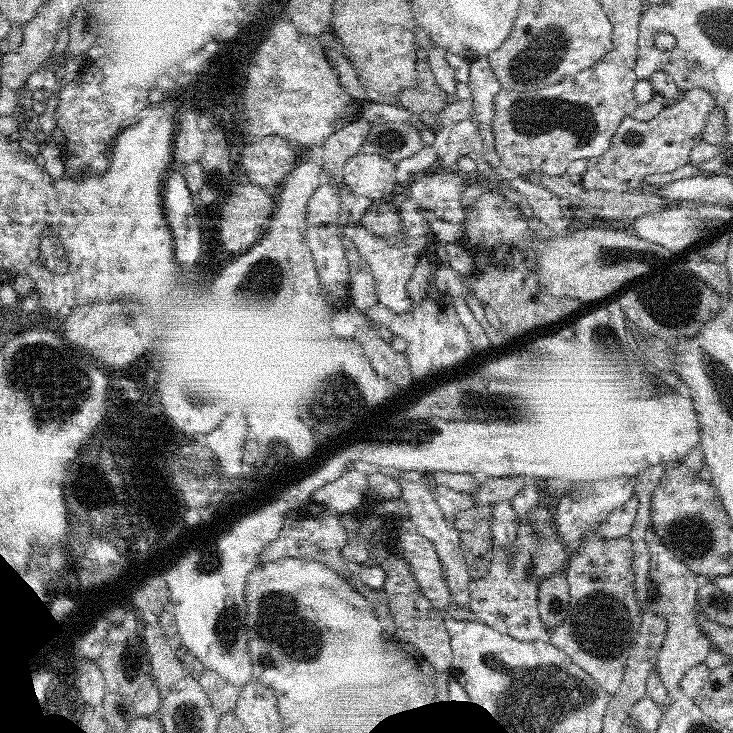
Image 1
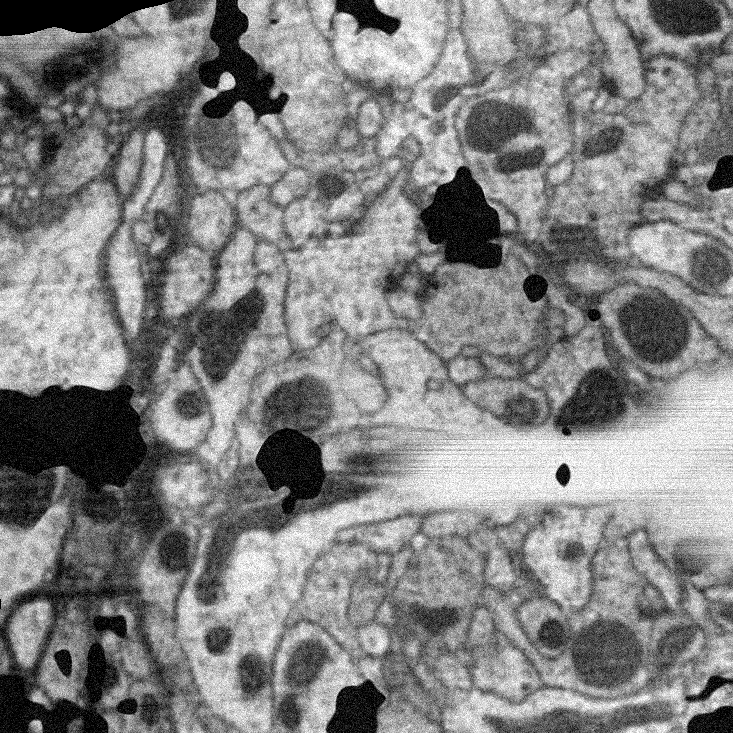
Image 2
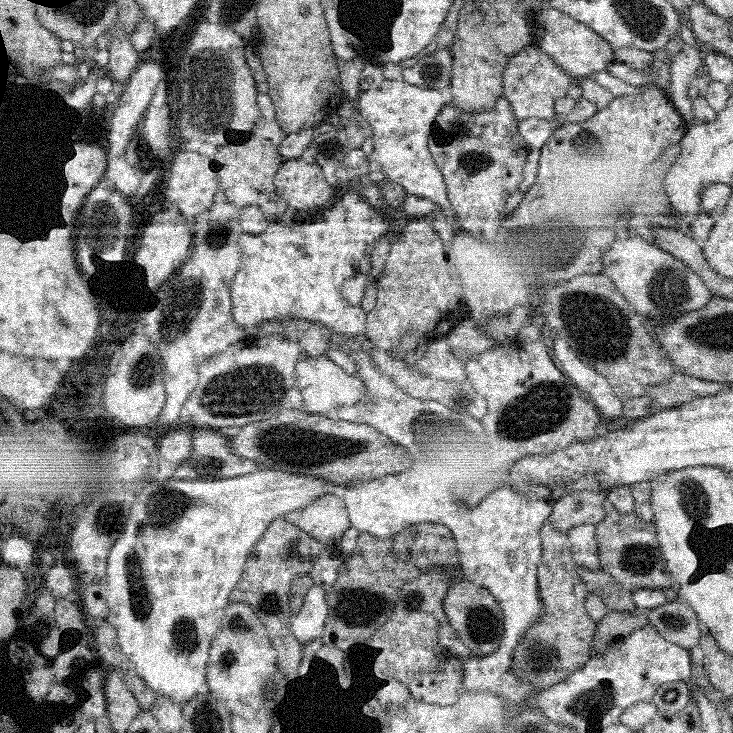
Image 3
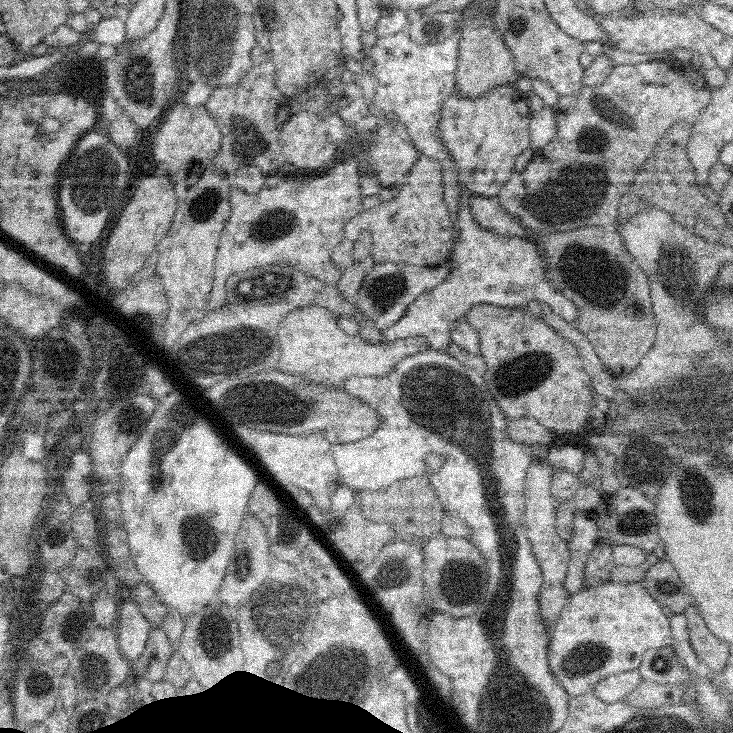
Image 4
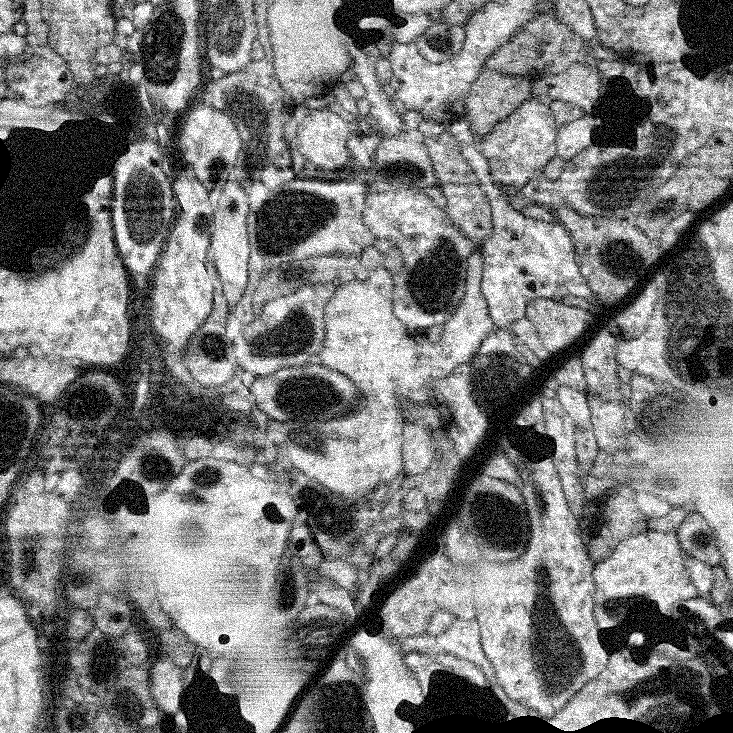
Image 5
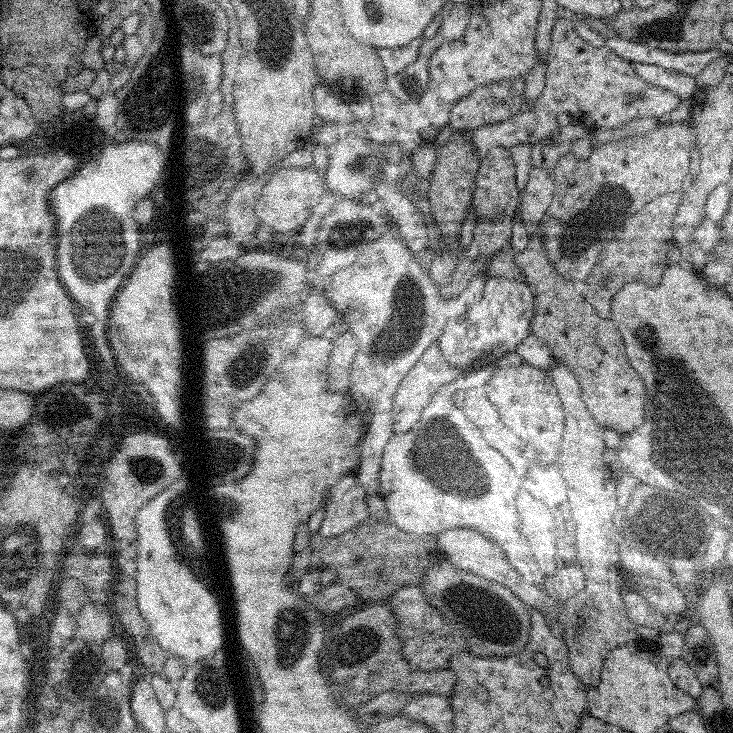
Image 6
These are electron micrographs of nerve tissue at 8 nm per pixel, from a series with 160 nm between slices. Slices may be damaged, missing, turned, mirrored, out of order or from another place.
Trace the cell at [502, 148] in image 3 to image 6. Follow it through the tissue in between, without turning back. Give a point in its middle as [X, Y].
[497, 189]

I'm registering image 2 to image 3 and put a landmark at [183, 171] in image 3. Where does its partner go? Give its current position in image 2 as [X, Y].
[196, 218]

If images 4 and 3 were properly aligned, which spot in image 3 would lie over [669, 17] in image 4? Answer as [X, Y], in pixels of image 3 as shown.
[657, 62]

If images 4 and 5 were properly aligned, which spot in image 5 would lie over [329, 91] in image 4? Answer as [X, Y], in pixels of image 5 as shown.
[337, 89]

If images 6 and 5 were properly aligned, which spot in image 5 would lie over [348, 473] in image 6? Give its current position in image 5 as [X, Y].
[426, 405]

